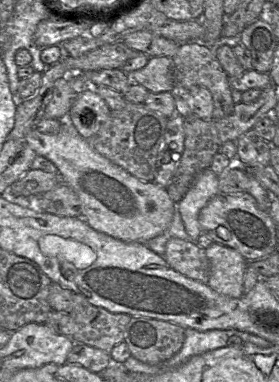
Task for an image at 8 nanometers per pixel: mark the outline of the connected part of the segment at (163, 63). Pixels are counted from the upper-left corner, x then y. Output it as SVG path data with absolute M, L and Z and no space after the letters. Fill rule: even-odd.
M167 56L150 57L141 69L126 73L130 83L138 83L149 92L171 92L175 87L173 60Z

